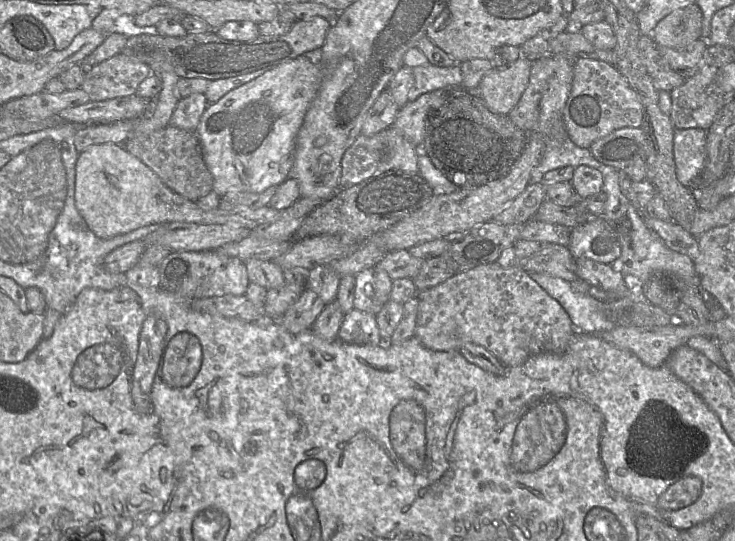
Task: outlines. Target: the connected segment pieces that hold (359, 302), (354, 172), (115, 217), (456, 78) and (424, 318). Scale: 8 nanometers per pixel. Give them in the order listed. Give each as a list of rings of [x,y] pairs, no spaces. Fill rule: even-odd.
[[[376,267],[355,275],[354,308],[377,315],[390,300],[393,280],[387,272]]]
[[[389,127],[375,135],[365,136],[360,134],[354,143],[345,151],[341,161],[341,177],[339,189],[351,186],[372,177],[376,173],[398,169],[404,172],[418,173],[418,149],[393,127]]]
[[[104,144],[92,147],[79,154],[76,164],[75,205],[88,228],[101,239],[127,234],[148,225],[184,222],[200,225],[241,224],[250,230],[262,225],[269,225],[279,218],[280,211],[270,206],[250,209],[236,207],[231,210],[215,209],[205,211],[195,201],[184,198],[169,189],[148,166],[130,154],[123,145]]]
[[[430,63],[413,67],[414,85],[408,94],[408,102],[419,96],[443,88],[461,87],[462,74],[460,64],[438,67]]]
[[[496,261],[453,275],[445,282],[418,292],[415,337],[434,351],[452,351],[468,342],[483,346],[506,367],[522,365],[529,357],[541,353],[564,353],[576,329],[560,303],[552,298],[530,274],[519,267],[503,268]]]

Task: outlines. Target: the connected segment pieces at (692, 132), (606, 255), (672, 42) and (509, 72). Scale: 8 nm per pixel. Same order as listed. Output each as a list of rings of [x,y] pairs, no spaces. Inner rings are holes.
[[[701,128],[674,130],[676,176],[684,186],[690,187],[705,166],[706,138],[707,130]]]
[[[600,216],[572,228],[568,248],[575,260],[588,258],[604,264],[613,264],[622,251],[615,229]]]
[[[694,4],[672,11],[654,27],[652,36],[659,46],[683,49],[701,38],[703,14]]]
[[[523,56],[503,68],[492,68],[482,78],[478,96],[493,113],[508,115],[529,82],[531,61]]]

